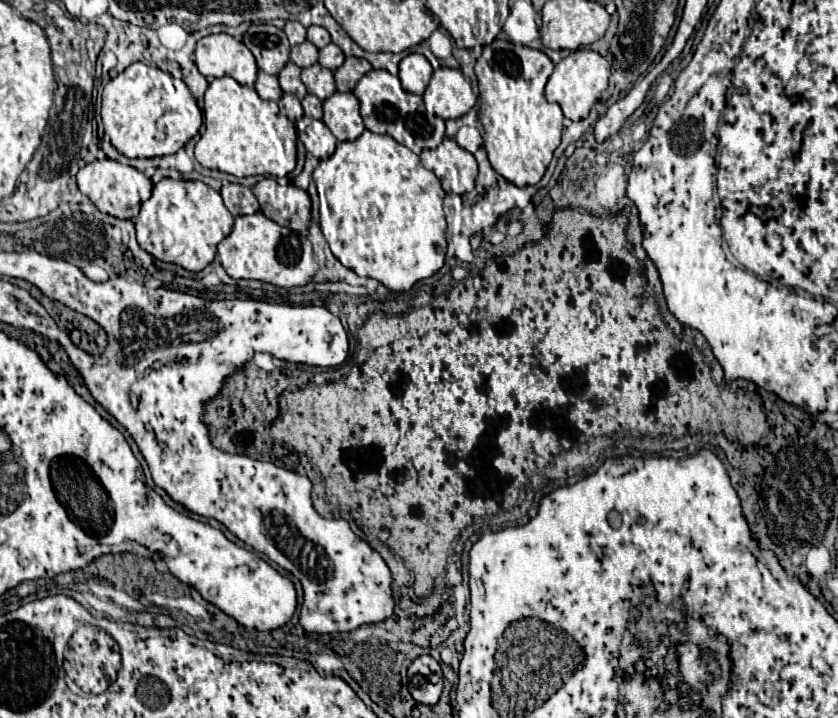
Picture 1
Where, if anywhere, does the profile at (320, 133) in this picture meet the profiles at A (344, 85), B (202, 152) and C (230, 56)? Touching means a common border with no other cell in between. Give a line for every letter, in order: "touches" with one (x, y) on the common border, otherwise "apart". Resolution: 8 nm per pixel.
A: apart
B: touches (296, 131)
C: apart

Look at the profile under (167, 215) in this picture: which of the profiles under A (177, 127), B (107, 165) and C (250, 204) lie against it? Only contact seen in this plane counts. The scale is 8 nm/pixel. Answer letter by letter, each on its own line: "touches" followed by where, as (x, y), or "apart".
A: apart
B: touches (139, 210)
C: touches (224, 205)

